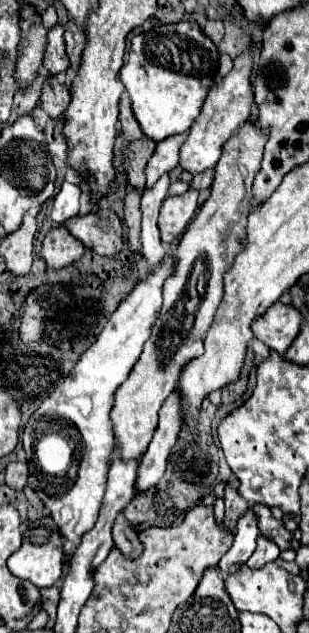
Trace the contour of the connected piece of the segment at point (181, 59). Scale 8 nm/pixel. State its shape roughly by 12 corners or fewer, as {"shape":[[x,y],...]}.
{"shape":[[192,21],[132,39],[118,77],[148,139],[150,189],[212,87],[218,49]]}

